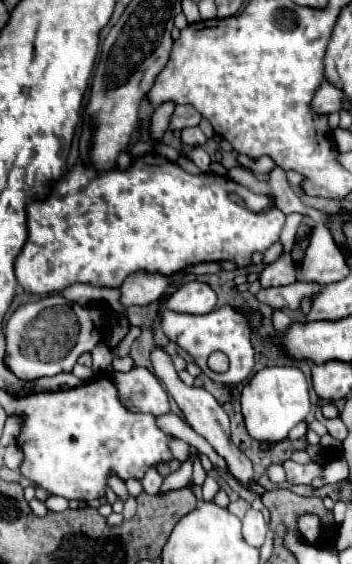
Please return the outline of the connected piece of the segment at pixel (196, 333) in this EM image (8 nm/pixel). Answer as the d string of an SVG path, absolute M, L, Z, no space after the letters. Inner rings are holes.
M223 306L217 308L209 314L203 316L193 316L193 314L181 314L181 312L173 312L173 310L163 310L161 314L161 328L165 332L165 336L173 342L177 342L185 352L189 352L195 360L195 364L199 364L199 368L213 380L219 384L239 384L245 378L249 378L253 364L255 364L255 350L251 346L251 330L261 324L261 316L255 312L235 312L231 306ZM221 350L227 358L229 358L229 370L223 374L217 374L213 370L209 370L207 366L207 358L211 352Z

